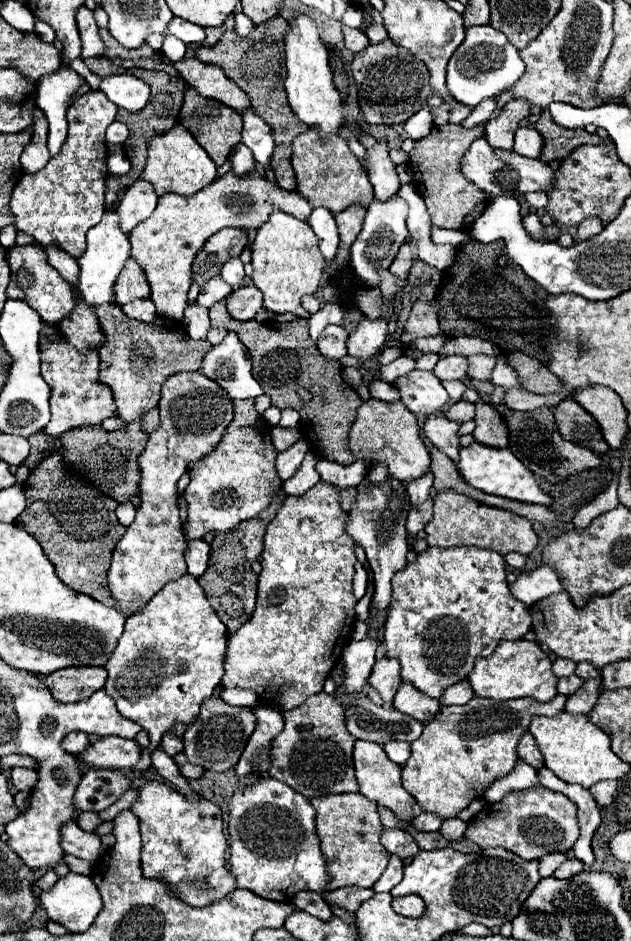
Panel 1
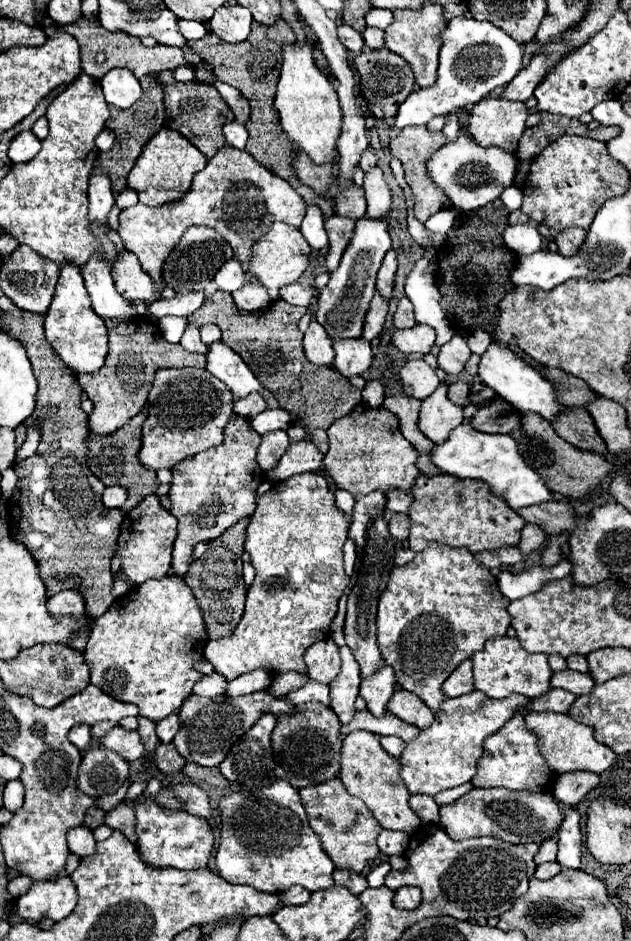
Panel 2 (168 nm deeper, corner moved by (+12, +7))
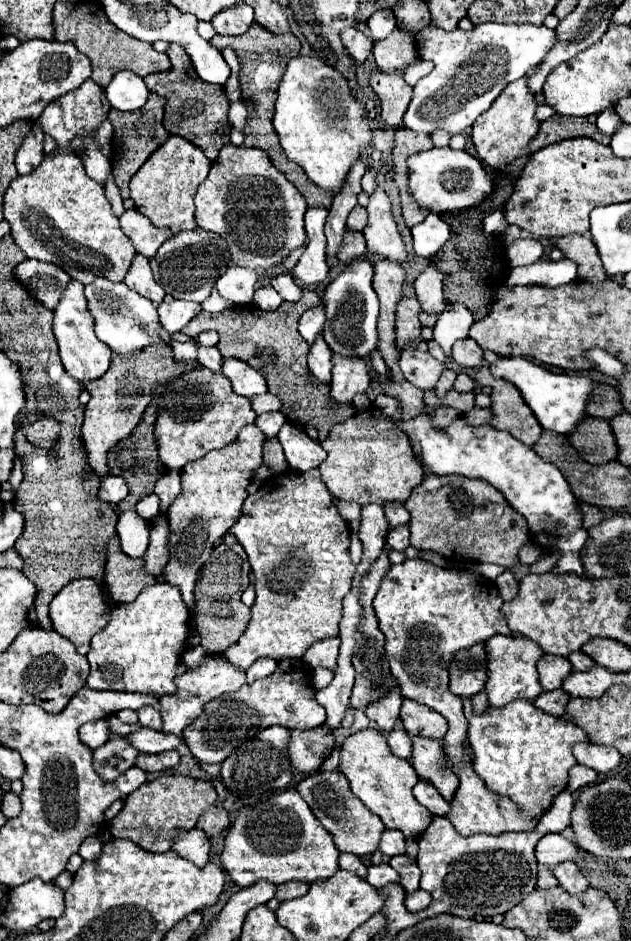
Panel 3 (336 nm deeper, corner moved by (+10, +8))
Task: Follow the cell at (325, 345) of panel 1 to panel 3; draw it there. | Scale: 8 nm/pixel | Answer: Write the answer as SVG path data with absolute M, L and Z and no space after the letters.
M322 336L316 338L316 342L310 348L308 354L308 368L310 372L324 384L330 382L330 372L332 372L332 352L328 348L328 344L324 342Z

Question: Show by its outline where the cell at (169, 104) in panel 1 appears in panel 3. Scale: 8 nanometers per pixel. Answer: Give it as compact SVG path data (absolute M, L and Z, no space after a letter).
M154 92L150 94L148 102L138 112L118 112L114 108L108 112L108 120L114 126L114 138L110 142L112 144L112 174L124 198L130 198L130 188L128 188L130 178L140 170L140 166L150 158L150 154L156 148L160 148L170 136L166 128L162 126L162 116L164 116L164 98Z

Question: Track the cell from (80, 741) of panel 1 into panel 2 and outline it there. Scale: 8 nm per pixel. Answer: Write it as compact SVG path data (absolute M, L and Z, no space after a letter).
M74 725L74 727L70 729L70 733L68 733L68 739L70 739L70 743L74 743L80 751L84 751L84 749L90 745L90 741L92 741L92 737L90 737L90 725Z

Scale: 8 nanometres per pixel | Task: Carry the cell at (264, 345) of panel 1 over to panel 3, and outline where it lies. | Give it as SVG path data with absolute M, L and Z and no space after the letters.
M306 288L302 294L302 300L294 304L282 302L280 308L272 312L262 312L258 306L254 306L254 312L250 306L238 306L238 308L234 306L220 314L200 312L182 328L182 332L190 338L196 338L204 330L216 330L220 334L218 350L222 352L222 356L238 358L246 362L248 366L254 366L266 378L268 390L282 400L280 412L292 424L298 424L302 430L314 430L316 440L324 442L330 434L330 428L354 416L356 410L352 404L334 402L330 398L328 384L318 382L318 378L308 370L308 364L306 364L308 342L298 332L298 320L306 310L320 304L322 304L322 298L316 292Z

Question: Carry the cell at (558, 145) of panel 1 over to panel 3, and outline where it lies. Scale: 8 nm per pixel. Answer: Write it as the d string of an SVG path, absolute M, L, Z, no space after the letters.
M554 114L550 120L544 120L540 124L540 130L536 138L530 142L530 152L538 152L544 146L568 140L568 138L592 138L604 146L610 144L610 136L602 134L596 124L588 122L588 118L574 118L574 116L560 116Z

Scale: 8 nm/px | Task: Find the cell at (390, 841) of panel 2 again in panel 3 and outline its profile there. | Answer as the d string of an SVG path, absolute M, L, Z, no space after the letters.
M386 830L386 832L382 834L382 840L380 840L378 850L380 850L384 856L404 854L404 848L406 848L406 838L404 838L402 832L398 832L398 830Z

